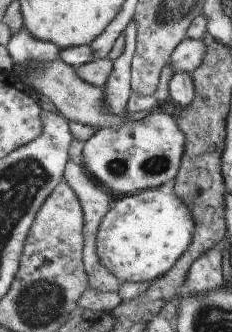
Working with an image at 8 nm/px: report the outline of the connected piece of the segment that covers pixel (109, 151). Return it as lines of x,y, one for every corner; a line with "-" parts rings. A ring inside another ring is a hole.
154,109
141,120
113,128
100,128
83,147
83,164
88,173
112,193
129,196
156,189
176,179
185,152
187,137
172,115

